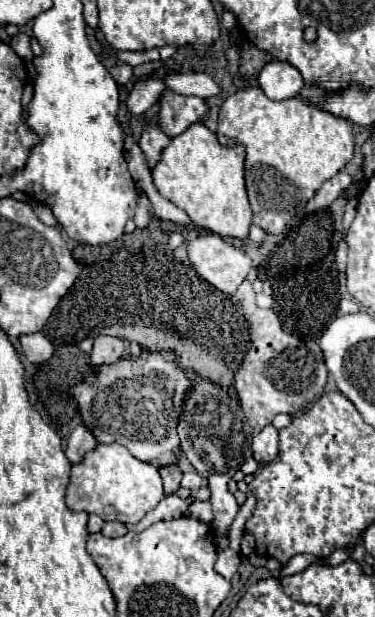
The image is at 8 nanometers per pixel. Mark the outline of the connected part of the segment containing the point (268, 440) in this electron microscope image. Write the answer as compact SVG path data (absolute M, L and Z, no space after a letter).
M267 425L261 433L253 435L253 457L257 463L271 463L279 453L279 433L273 425Z

